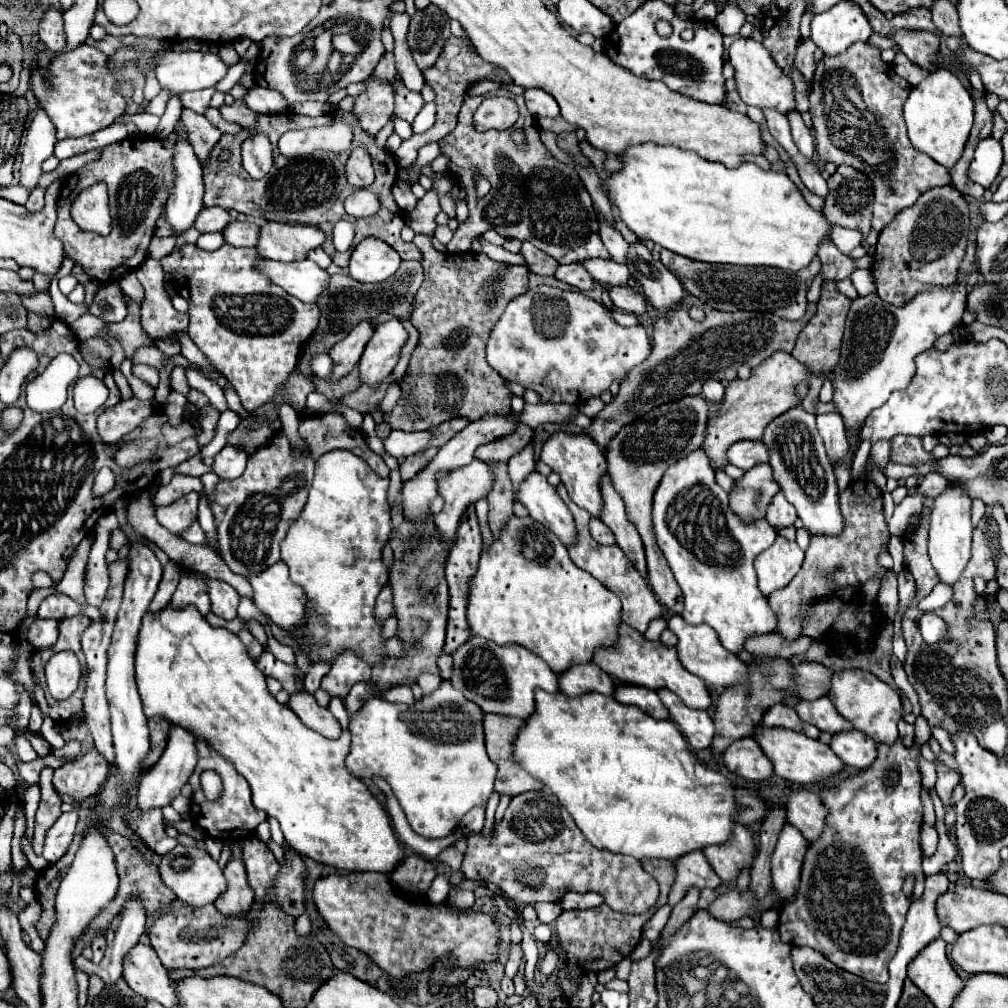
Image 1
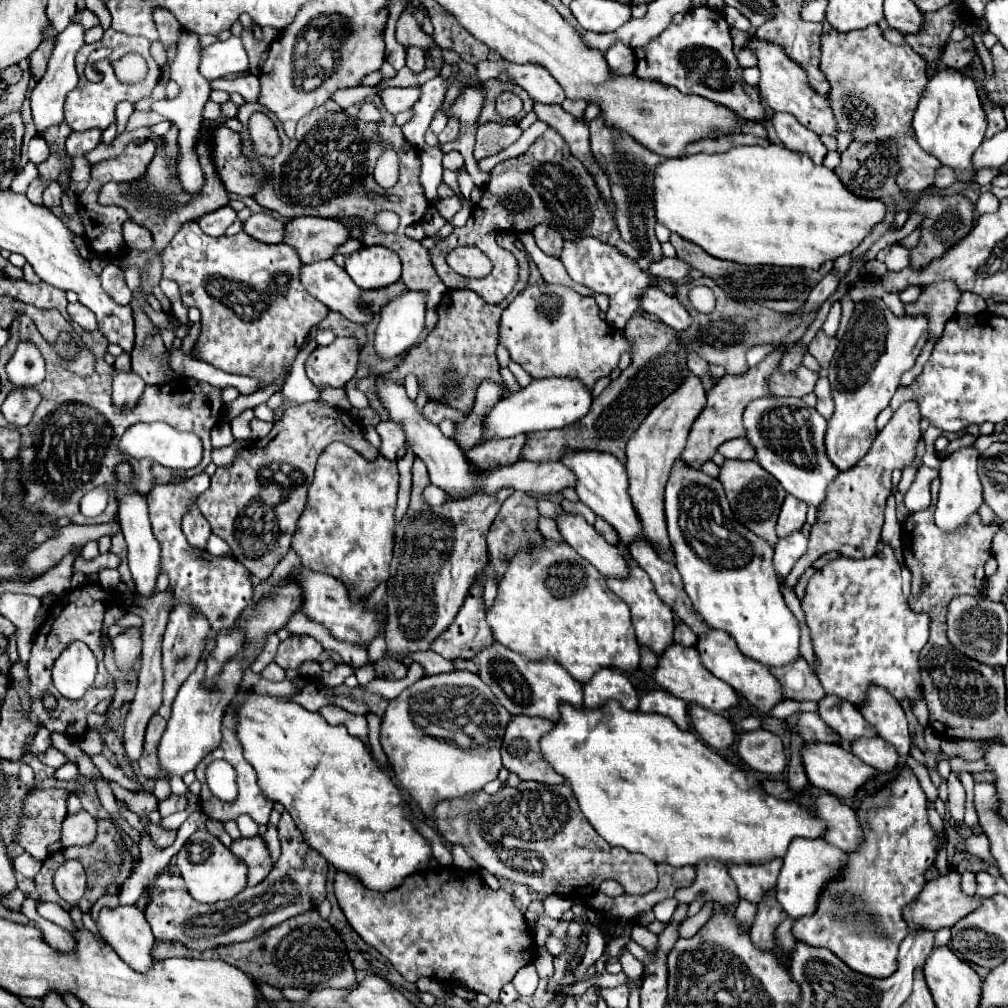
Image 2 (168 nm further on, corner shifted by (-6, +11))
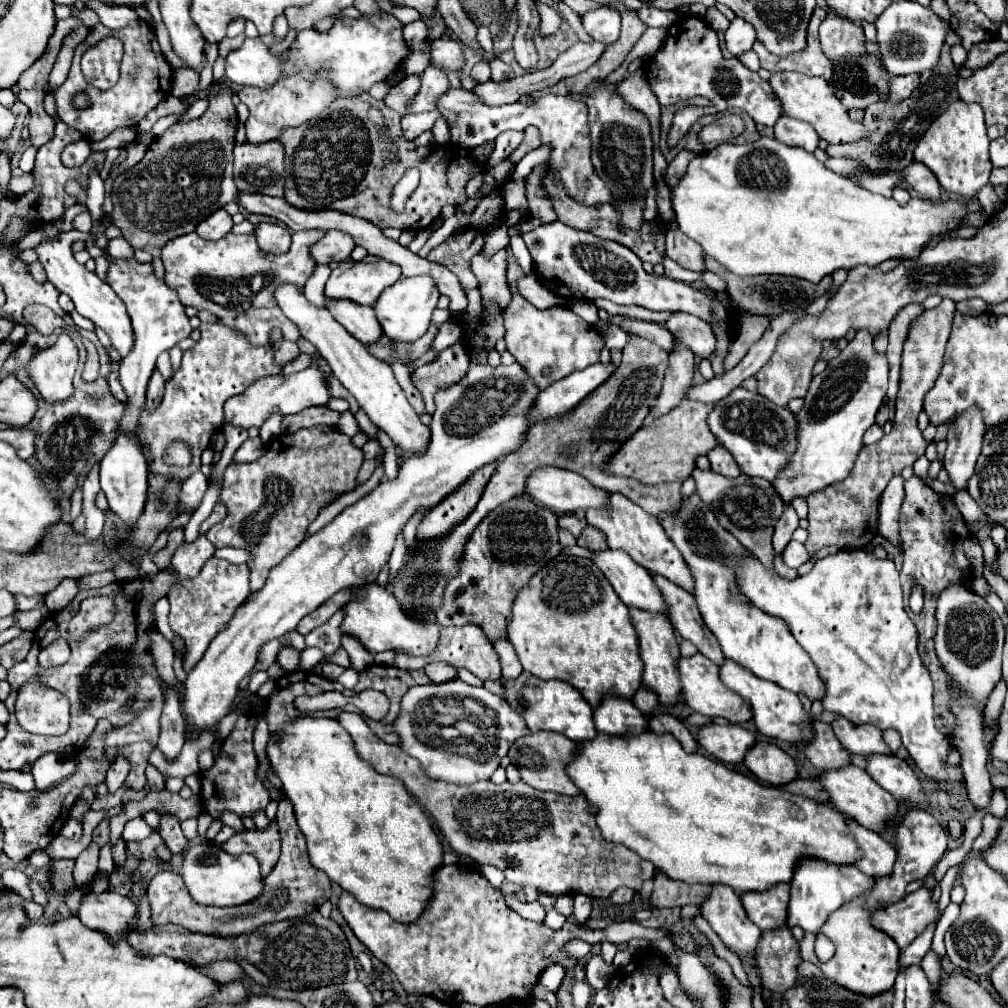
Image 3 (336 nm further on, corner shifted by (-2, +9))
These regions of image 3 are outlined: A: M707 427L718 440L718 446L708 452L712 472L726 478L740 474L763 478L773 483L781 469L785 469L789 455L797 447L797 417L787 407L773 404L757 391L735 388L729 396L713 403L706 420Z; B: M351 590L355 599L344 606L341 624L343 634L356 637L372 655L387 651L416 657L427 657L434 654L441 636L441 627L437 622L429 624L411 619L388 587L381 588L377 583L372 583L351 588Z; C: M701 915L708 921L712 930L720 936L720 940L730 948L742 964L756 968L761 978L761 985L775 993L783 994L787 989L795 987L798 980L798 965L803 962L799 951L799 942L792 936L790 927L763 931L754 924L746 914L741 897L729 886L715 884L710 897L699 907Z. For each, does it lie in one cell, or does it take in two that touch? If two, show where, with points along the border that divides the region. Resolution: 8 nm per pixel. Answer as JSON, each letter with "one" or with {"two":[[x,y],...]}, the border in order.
{"A":{"two":[[718,445],[723,447],[733,457],[742,473]]},"B":"one","C":{"two":[[763,931],[754,955],[754,965],[756,967]]}}

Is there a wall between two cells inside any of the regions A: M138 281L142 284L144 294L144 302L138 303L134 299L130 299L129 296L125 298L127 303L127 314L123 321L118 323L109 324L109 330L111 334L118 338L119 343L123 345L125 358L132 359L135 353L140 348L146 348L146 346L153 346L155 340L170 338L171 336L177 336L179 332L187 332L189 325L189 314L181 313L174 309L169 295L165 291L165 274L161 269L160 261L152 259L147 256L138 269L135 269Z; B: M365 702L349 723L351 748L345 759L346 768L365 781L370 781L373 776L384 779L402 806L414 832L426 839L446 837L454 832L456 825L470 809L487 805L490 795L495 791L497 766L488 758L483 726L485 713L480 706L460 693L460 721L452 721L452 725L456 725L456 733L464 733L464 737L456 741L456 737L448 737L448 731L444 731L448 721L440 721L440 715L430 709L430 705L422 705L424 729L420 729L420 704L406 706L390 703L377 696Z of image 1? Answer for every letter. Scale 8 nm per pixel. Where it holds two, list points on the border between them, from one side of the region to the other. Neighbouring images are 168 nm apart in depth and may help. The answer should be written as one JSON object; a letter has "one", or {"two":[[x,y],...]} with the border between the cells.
{"A":{"two":[[141,304],[141,327],[154,340]]},"B":"one"}

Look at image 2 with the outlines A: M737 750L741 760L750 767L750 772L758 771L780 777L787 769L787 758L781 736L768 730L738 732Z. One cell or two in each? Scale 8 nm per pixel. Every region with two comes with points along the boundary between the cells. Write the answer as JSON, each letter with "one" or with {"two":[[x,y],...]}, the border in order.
{"A":"one"}

